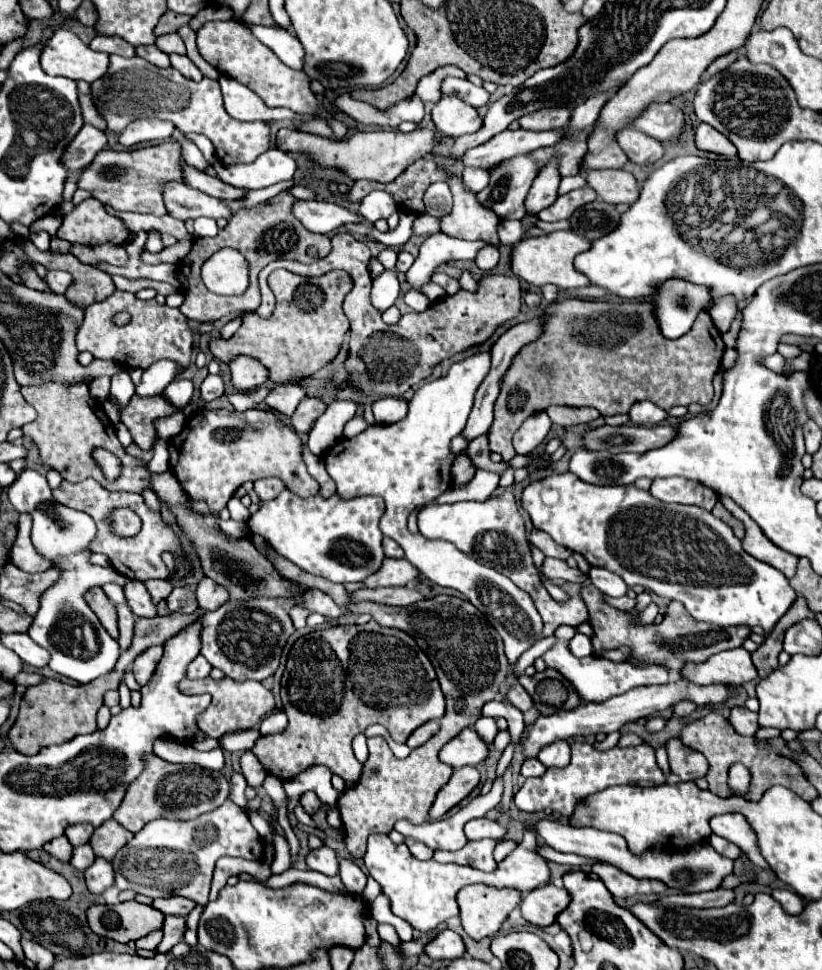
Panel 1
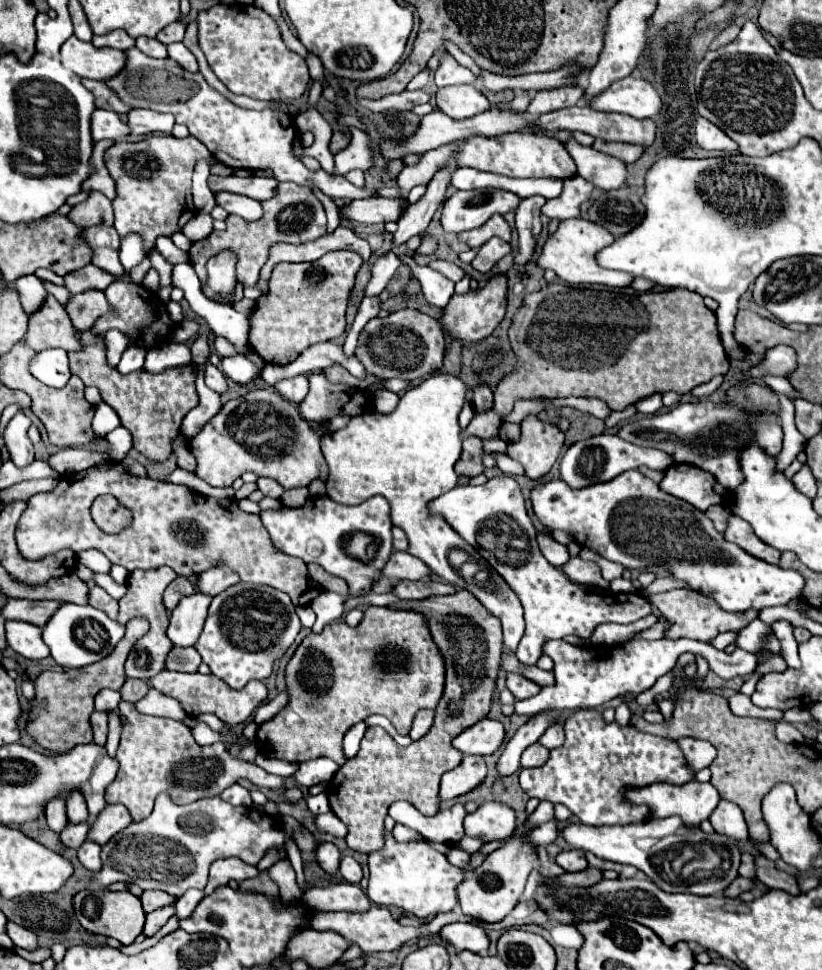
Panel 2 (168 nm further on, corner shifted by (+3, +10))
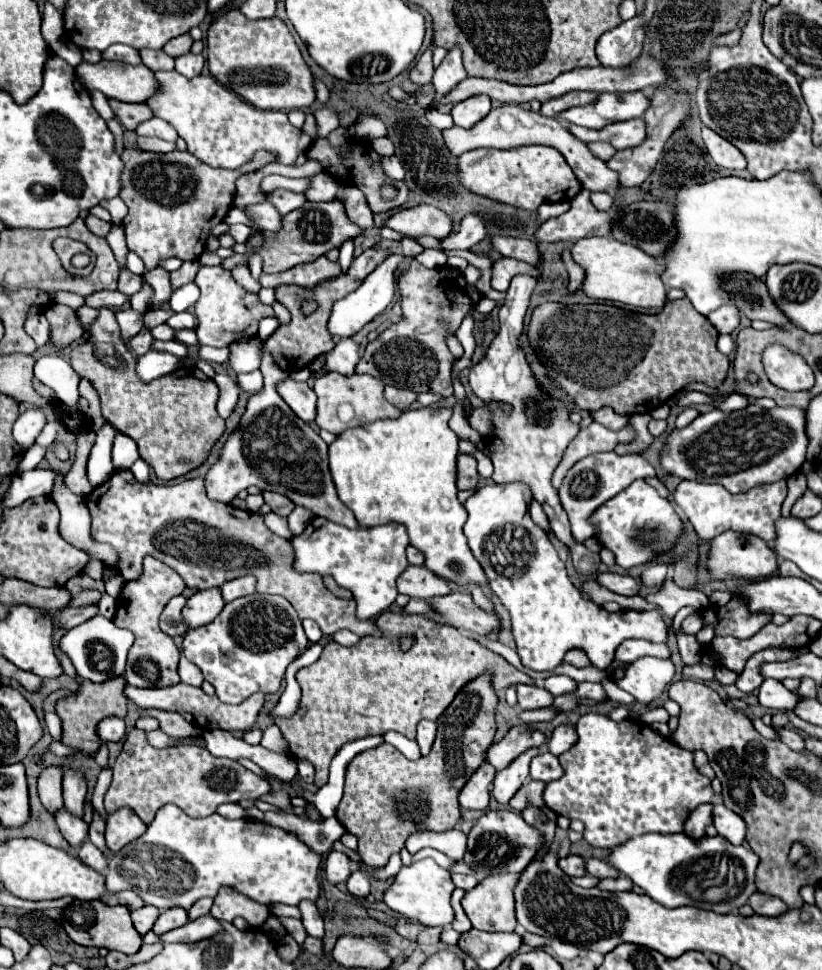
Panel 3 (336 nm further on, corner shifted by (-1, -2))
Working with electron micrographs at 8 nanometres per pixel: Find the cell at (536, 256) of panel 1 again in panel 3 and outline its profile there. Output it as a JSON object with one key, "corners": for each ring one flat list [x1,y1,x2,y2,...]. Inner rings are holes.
{"corners":[[609,236,581,238,573,244,571,256,585,270,581,292,589,298,603,298,641,308,663,308,663,304,667,302,665,286,659,280,663,266,653,256,647,256,635,246,615,242,615,238]]}

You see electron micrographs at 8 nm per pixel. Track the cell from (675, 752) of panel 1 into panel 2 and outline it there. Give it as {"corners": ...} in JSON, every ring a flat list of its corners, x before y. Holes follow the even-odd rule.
{"corners":[[681,738,681,740,677,740,677,742,679,742,679,746,681,746,681,750,683,750,683,754,685,754,689,766,691,766,693,770,707,768,707,766,713,762,715,754,717,754,715,748,713,748,707,740]]}

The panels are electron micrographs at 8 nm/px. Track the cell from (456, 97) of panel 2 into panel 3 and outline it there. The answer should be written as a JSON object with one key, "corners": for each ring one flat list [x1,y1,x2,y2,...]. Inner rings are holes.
{"corners":[[471,96,463,102,457,102,451,110,451,116,457,126,473,128,489,114,489,110,491,110,491,100,487,96]]}

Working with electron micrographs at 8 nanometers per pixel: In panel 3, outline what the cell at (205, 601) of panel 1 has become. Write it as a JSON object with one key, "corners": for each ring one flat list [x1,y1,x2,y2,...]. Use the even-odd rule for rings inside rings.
{"corners":[[243,576,243,578,235,578,235,580,229,580,225,582,221,588,221,596,225,602,231,602,239,596,247,596,247,594,253,594,255,592,255,578,253,576]]}

